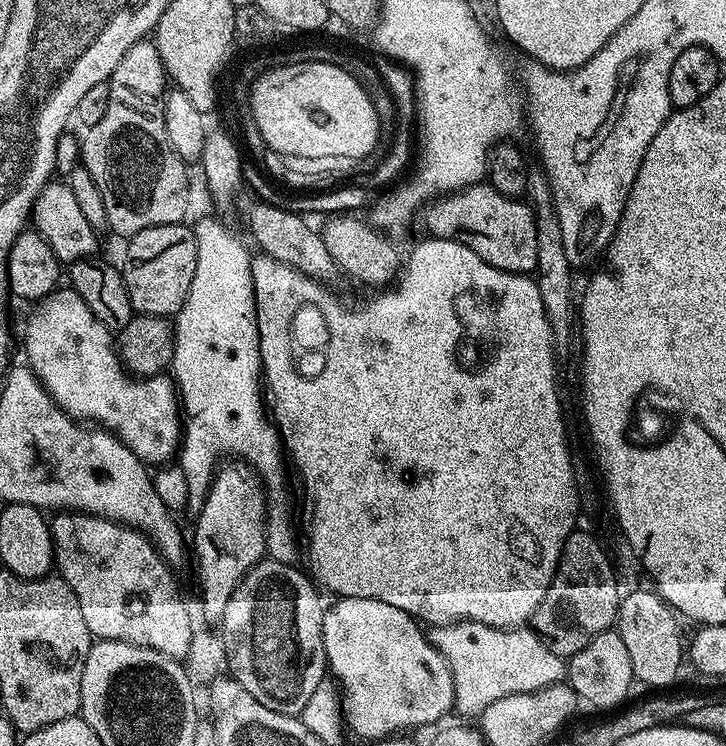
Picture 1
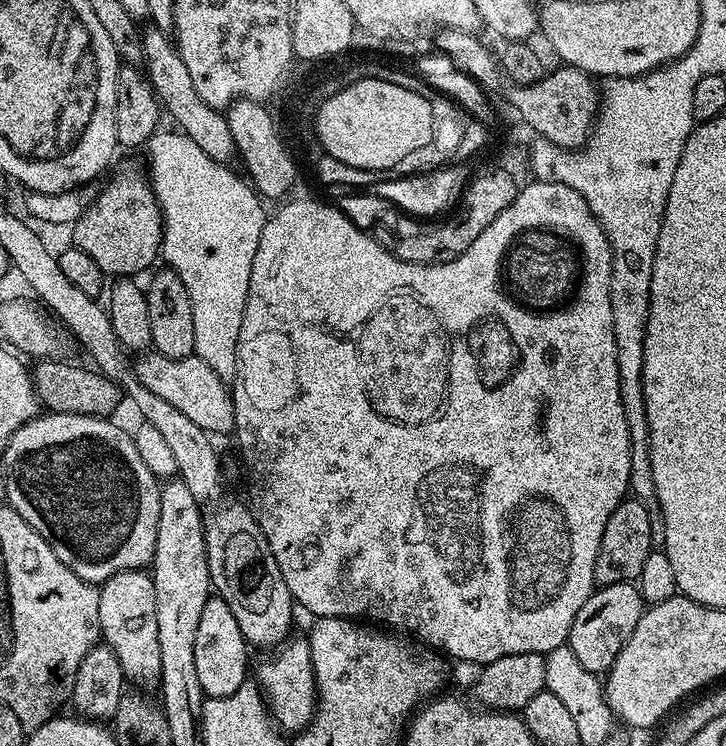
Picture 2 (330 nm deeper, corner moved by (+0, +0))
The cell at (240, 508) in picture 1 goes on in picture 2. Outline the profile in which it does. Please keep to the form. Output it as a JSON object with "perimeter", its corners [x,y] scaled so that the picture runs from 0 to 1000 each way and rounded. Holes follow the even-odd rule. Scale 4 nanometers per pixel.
{"perimeter":[[[302,799],[288,800],[282,816],[278,818],[273,855],[267,863],[273,914],[281,925],[282,934],[315,934],[340,916],[342,874],[344,875],[343,865],[317,819],[317,812]]]}

